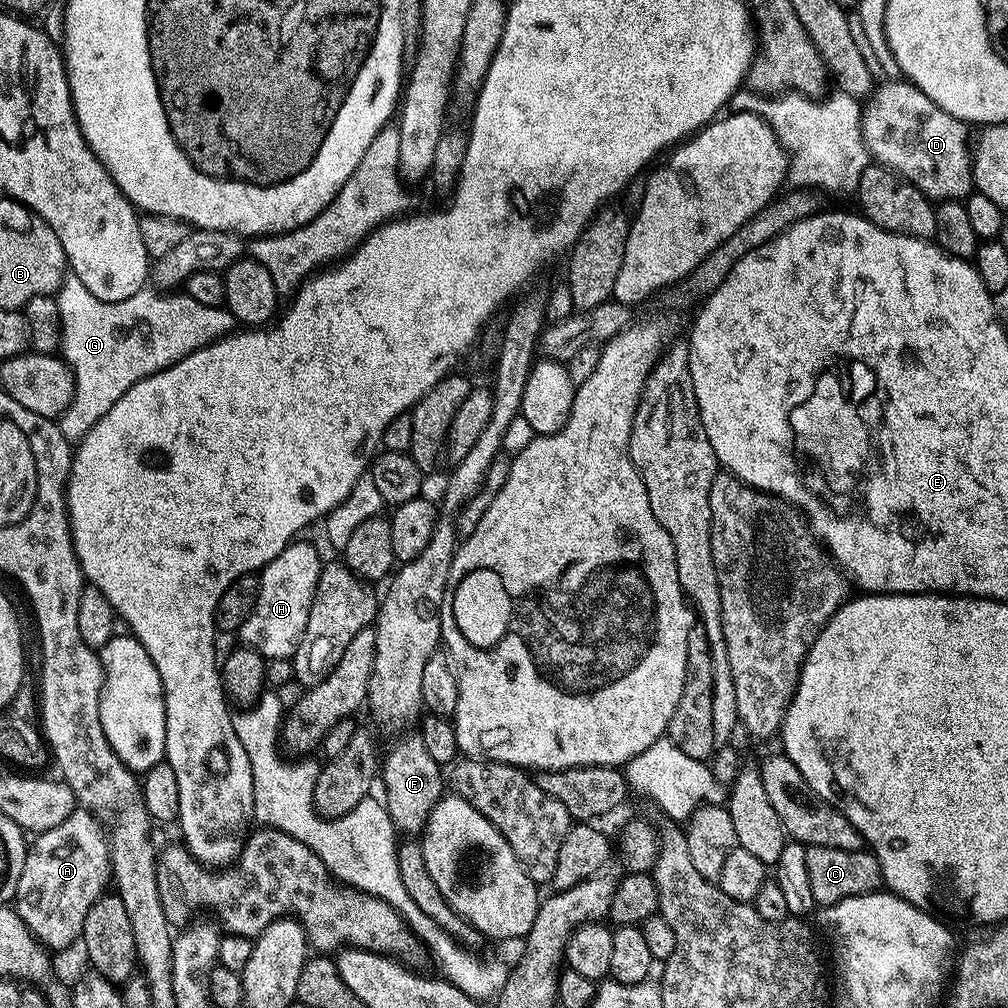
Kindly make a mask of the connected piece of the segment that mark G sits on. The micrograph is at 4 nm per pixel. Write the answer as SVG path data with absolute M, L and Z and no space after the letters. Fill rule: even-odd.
M69 275L59 292L55 293L56 305L60 311L62 356L72 369L72 376L76 380L74 398L58 420L62 434L71 442L83 440L96 423L111 410L114 402L118 402L118 398L122 398L126 390L130 390L130 386L145 380L155 372L169 368L212 341L229 335L237 327L238 321L227 307L202 306L202 302L194 302L194 298L186 294L175 296L176 292L172 290L156 291L158 292L151 292L151 287L146 286L141 292L122 302L102 302L102 298L96 298L80 279Z

